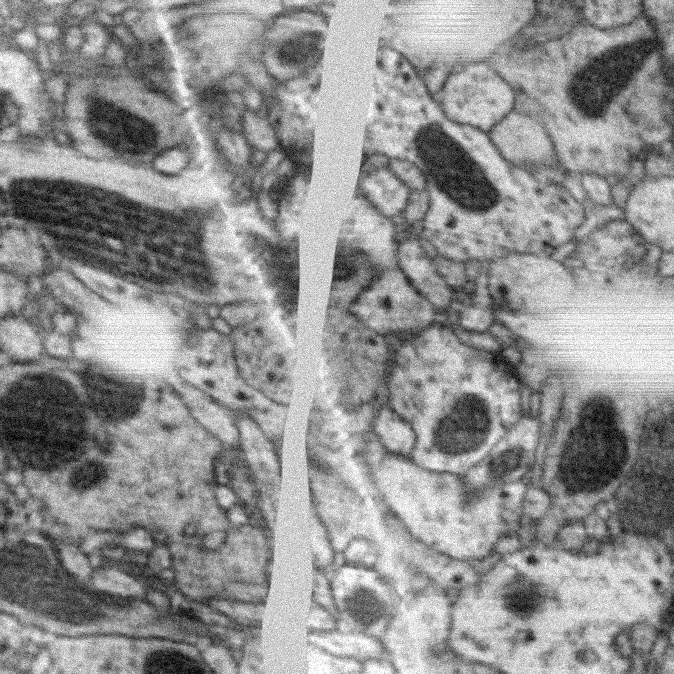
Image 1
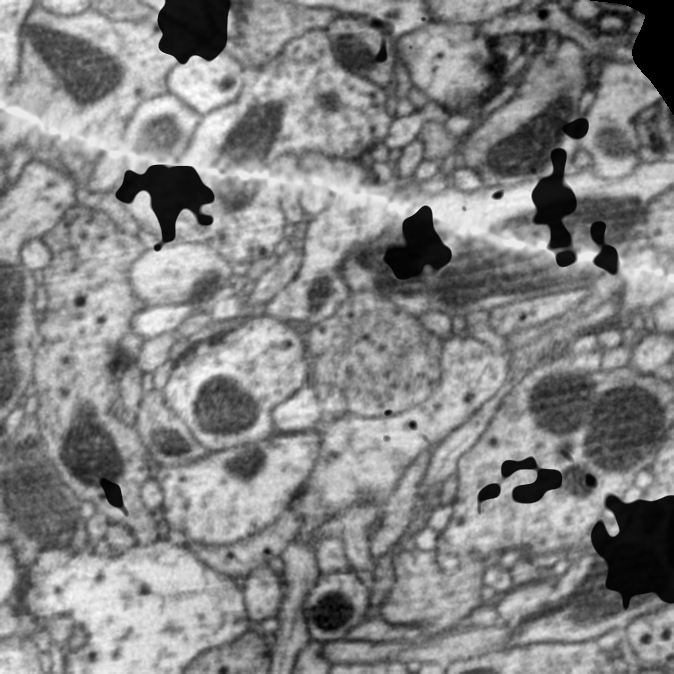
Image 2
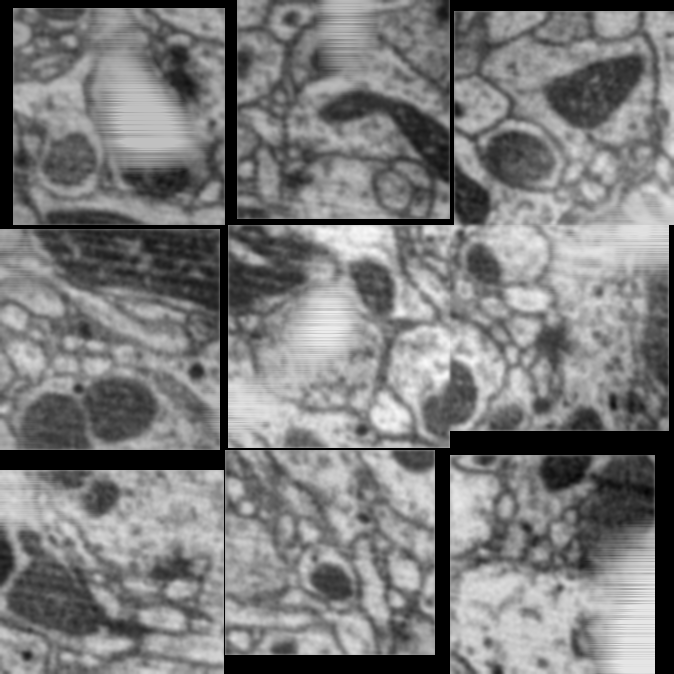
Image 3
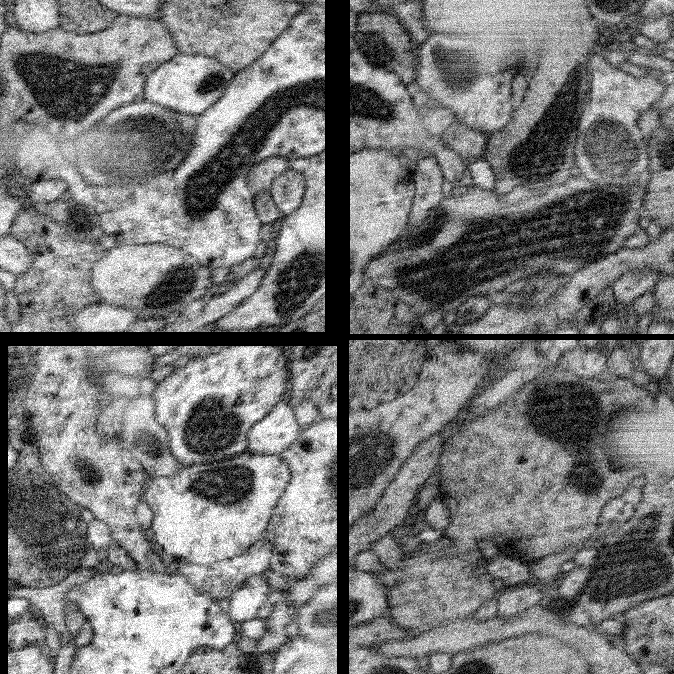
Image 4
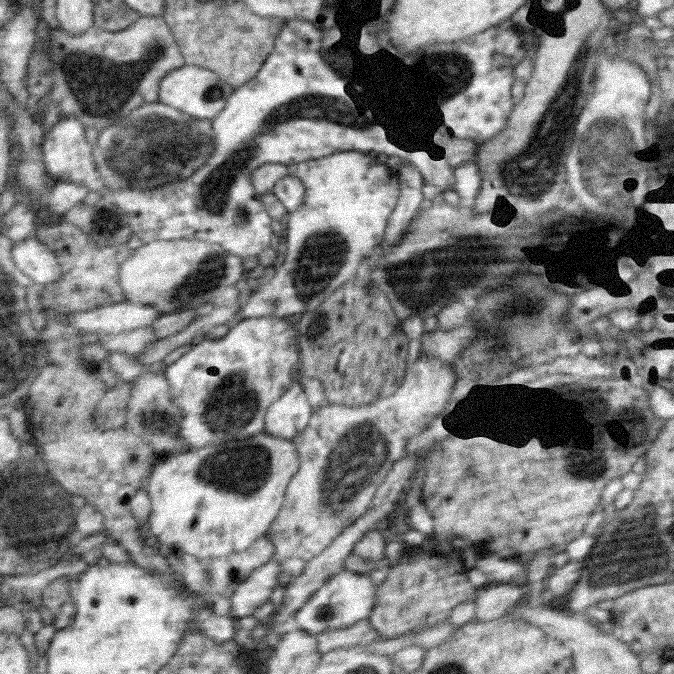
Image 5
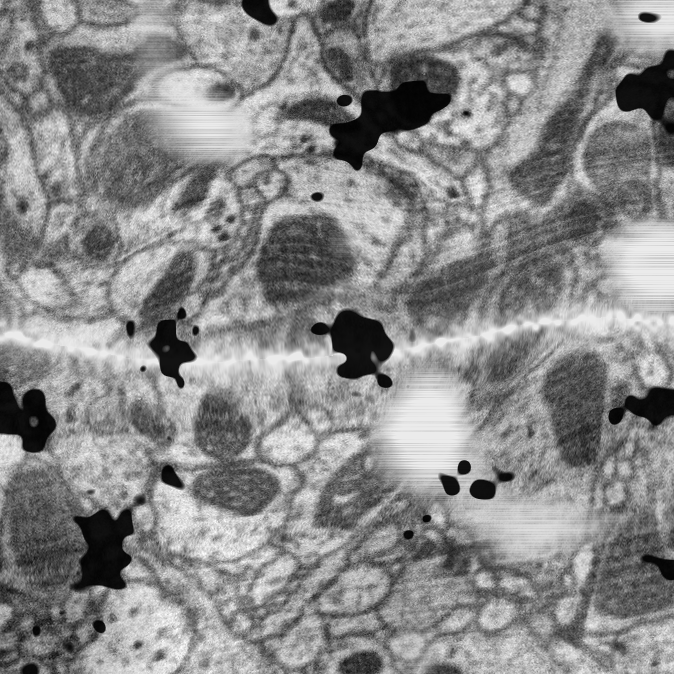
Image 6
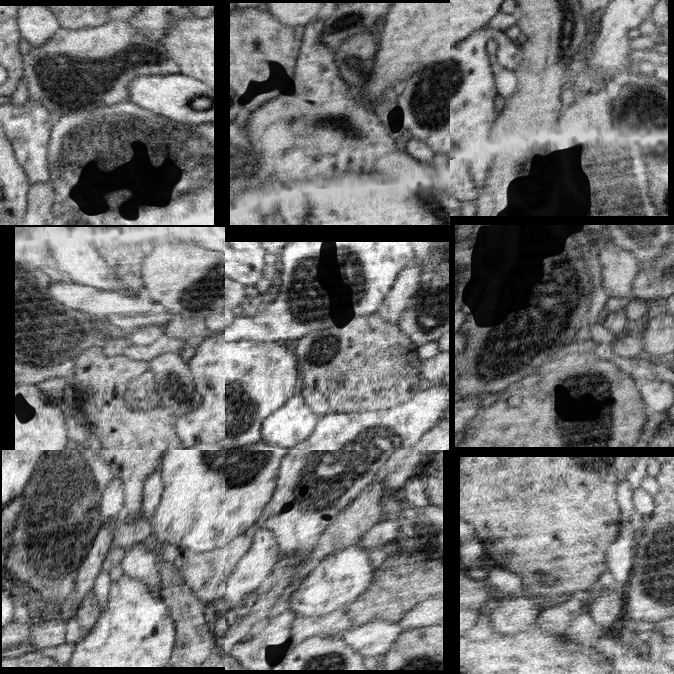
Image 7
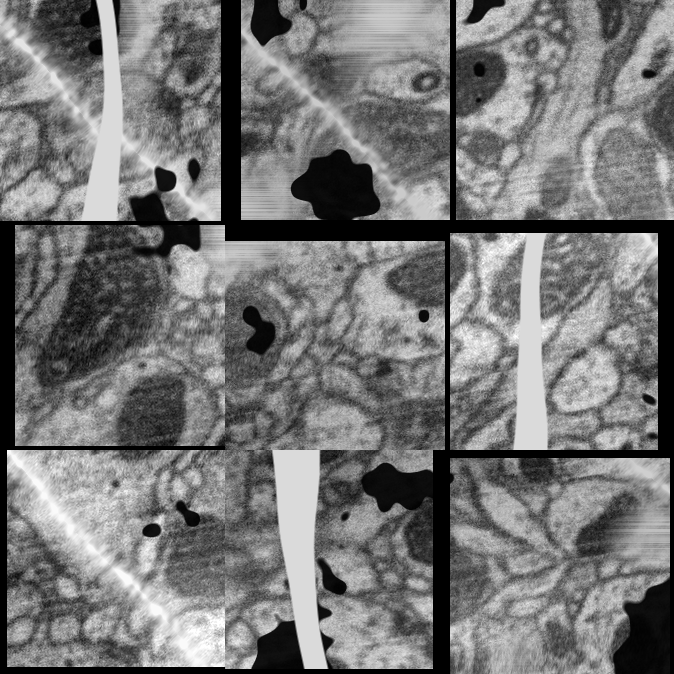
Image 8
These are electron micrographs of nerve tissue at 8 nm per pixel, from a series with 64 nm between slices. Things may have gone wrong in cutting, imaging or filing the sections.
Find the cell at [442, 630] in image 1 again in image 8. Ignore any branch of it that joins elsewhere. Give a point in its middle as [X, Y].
[480, 346]

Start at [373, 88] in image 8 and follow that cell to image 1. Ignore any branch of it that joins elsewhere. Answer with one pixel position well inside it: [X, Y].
[476, 95]

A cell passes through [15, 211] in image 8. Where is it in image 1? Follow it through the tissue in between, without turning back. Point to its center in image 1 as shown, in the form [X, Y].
[396, 438]

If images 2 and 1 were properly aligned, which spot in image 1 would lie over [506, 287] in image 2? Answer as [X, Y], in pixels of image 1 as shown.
[160, 275]

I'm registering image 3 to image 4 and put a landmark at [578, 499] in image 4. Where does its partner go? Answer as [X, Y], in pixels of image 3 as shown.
[104, 516]

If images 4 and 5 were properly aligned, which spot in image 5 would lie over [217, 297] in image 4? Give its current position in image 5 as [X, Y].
[246, 283]

